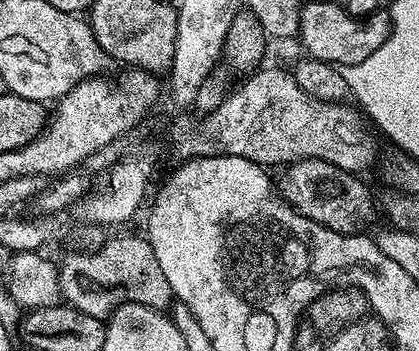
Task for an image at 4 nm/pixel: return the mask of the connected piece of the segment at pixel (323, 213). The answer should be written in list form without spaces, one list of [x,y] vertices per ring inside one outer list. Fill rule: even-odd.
[[[316,158],[298,160],[285,169],[286,177],[280,184],[280,195],[291,208],[304,218],[324,226],[328,230],[336,230],[345,236],[357,233],[373,216],[376,216],[376,200],[366,189],[365,179],[353,172],[340,170],[340,166],[332,166],[332,162],[324,162]]]

